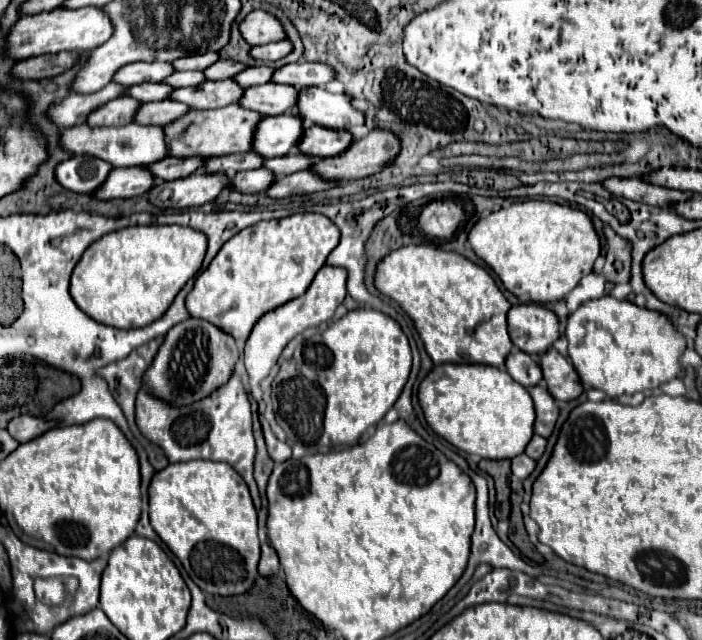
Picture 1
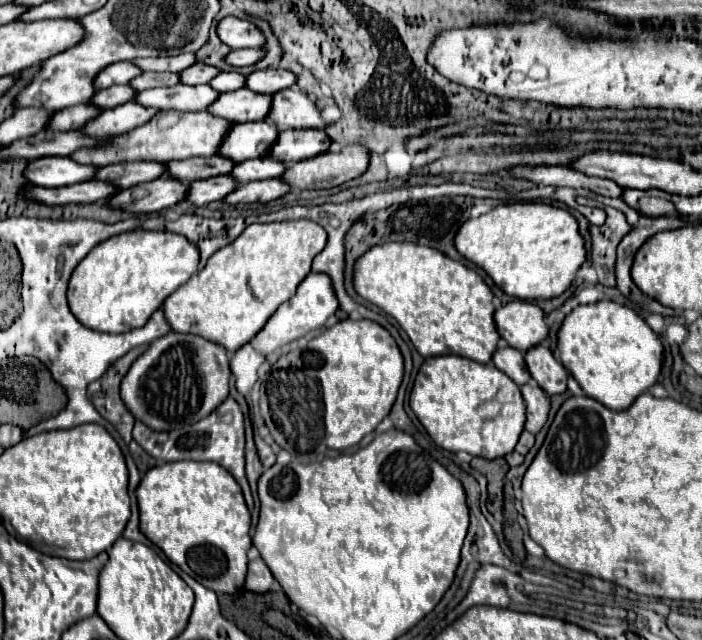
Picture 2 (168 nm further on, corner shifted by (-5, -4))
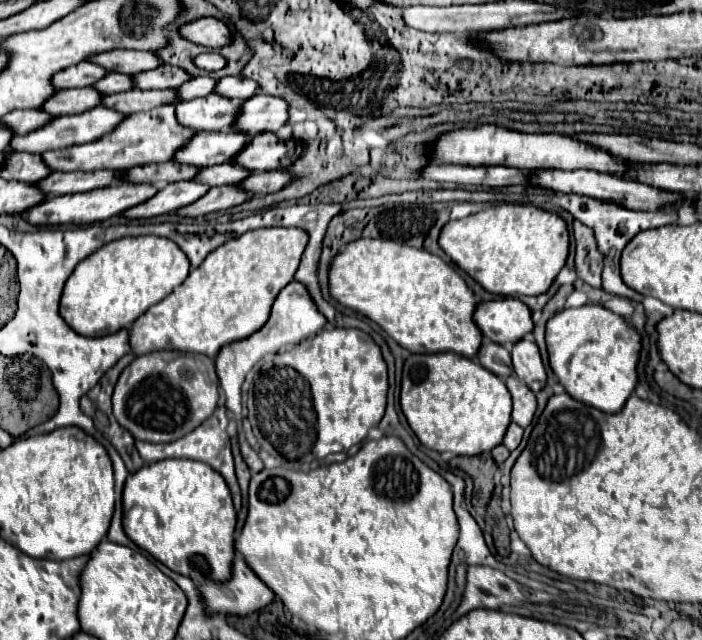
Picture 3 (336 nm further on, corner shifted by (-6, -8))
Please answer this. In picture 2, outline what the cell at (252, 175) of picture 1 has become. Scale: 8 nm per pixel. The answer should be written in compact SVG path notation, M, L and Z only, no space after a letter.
M214 176L210 180L196 180L188 186L186 202L194 206L206 206L212 200L222 200L228 192L236 188L236 182L230 176Z

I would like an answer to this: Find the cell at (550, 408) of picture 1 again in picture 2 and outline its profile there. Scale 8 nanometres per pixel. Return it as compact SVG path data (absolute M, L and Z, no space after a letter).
M534 380L526 382L524 386L520 386L522 390L522 398L526 404L526 422L524 422L524 430L536 434L546 418L548 418L548 410L550 410L550 400L548 396L542 392L542 388L538 388L538 384L534 384Z

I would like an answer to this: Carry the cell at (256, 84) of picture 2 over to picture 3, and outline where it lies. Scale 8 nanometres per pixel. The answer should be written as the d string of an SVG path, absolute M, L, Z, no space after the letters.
M229 76L229 78L221 78L217 82L215 92L221 96L227 96L231 100L249 100L251 96L255 96L255 92L259 90L259 84L255 80L243 78L243 76Z

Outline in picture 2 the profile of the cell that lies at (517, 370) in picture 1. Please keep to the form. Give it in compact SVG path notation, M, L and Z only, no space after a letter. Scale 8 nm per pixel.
M500 344L492 356L492 362L498 370L508 374L518 386L522 386L530 380L530 374L526 372L526 366L524 366L524 356L516 348Z

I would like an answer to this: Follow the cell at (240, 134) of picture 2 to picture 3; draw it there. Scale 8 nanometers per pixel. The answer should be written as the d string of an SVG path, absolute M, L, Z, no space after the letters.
M237 128L219 132L199 132L185 148L175 154L175 162L195 166L215 166L231 162L247 144L249 136Z

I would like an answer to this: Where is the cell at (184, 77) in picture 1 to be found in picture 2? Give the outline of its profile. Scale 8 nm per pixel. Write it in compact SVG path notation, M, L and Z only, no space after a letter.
M142 72L140 76L130 80L130 86L134 90L148 90L148 88L156 88L156 86L174 86L178 84L178 76L176 74L162 74L162 72Z

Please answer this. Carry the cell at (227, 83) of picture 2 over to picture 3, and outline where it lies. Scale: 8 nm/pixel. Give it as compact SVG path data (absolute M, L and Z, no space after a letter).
M203 76L203 78L193 78L187 84L183 84L179 88L179 96L181 100L193 100L193 98L209 96L213 90L215 90L215 80L209 76Z

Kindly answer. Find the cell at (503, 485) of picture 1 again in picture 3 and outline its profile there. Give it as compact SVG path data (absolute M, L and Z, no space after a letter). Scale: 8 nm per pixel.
M489 452L481 454L481 456L473 456L473 458L455 458L455 464L457 468L465 470L473 482L475 482L475 506L477 508L487 508L489 500L491 500L491 494L493 494L493 476L497 472L497 464L495 460L491 458Z

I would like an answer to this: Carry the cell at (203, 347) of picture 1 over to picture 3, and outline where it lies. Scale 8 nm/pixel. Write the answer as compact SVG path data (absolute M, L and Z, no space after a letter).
M151 352L147 356L137 356L119 376L115 392L113 392L113 414L117 422L127 428L133 438L145 442L173 442L199 424L207 420L219 400L219 384L217 384L215 362L209 356L183 356L181 352Z

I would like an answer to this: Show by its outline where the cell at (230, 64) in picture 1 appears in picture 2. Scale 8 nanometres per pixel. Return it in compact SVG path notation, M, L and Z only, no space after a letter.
M192 64L190 68L182 70L178 76L182 84L208 84L216 74L218 70L208 64Z

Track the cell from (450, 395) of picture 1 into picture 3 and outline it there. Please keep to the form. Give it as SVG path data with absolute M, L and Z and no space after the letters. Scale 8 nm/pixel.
M413 354L403 368L401 410L423 446L457 456L479 456L503 444L511 424L511 394L499 376L461 354Z

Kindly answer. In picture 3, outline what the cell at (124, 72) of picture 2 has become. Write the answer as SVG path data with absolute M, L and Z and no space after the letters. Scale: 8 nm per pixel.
M81 62L77 66L71 66L59 74L53 76L53 84L57 88L85 88L93 86L95 80L107 76L105 68L99 68L95 62Z

